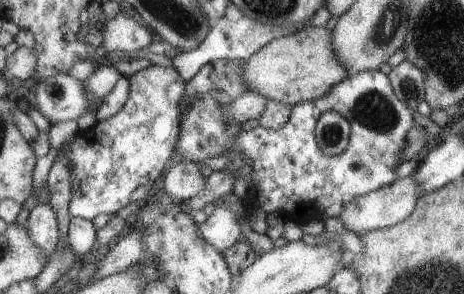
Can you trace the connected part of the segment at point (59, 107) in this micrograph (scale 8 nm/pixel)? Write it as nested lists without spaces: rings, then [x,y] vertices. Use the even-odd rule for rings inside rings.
[[[60,73],[38,84],[37,109],[51,124],[77,120],[89,106],[84,82]]]

